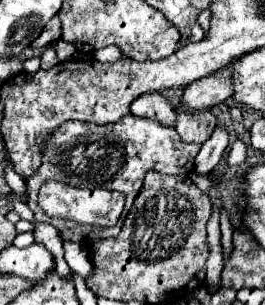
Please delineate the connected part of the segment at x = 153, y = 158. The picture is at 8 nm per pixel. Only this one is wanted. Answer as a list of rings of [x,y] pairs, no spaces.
[[[124,116],[118,120],[118,124],[84,124],[80,120],[72,120],[66,124],[60,124],[52,136],[44,142],[42,148],[42,166],[28,178],[24,180],[26,184],[26,204],[34,212],[36,222],[46,222],[58,228],[60,236],[64,242],[76,242],[82,246],[90,246],[94,240],[100,238],[112,238],[118,236],[122,229],[122,220],[119,219],[114,228],[96,228],[96,226],[84,226],[76,224],[72,220],[58,220],[46,216],[38,202],[38,190],[44,182],[48,180],[64,180],[66,184],[72,184],[76,188],[92,188],[98,182],[98,188],[108,188],[108,190],[118,190],[126,196],[125,210],[130,211],[134,202],[134,190],[132,188],[142,188],[144,174],[148,170],[156,170],[162,174],[190,174],[194,168],[194,156],[198,154],[200,146],[196,144],[186,144],[180,140],[178,132],[172,126],[162,126],[156,120],[148,118],[136,118],[136,116]]]

